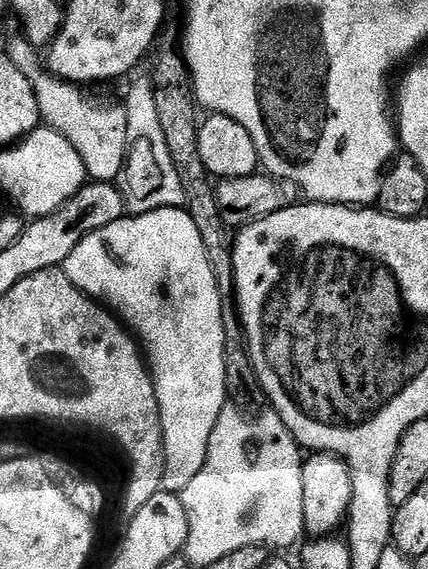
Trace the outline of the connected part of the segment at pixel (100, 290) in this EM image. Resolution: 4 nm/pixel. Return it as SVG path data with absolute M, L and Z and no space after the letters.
M171 207L158 209L145 215L133 215L114 221L114 225L106 225L106 229L98 229L90 233L81 243L76 244L74 253L64 262L63 271L68 274L70 281L78 285L87 295L107 305L122 320L125 327L134 332L146 362L152 373L152 384L158 397L160 406L160 420L164 434L164 486L163 490L179 493L202 473L202 465L206 465L206 453L210 445L210 433L214 433L214 425L222 413L228 399L228 386L226 385L226 361L224 360L224 309L225 300L220 297L220 290L214 281L214 269L210 269L210 261L206 261L206 249L202 245L202 233L198 233L198 225L194 225L192 216L184 207Z

